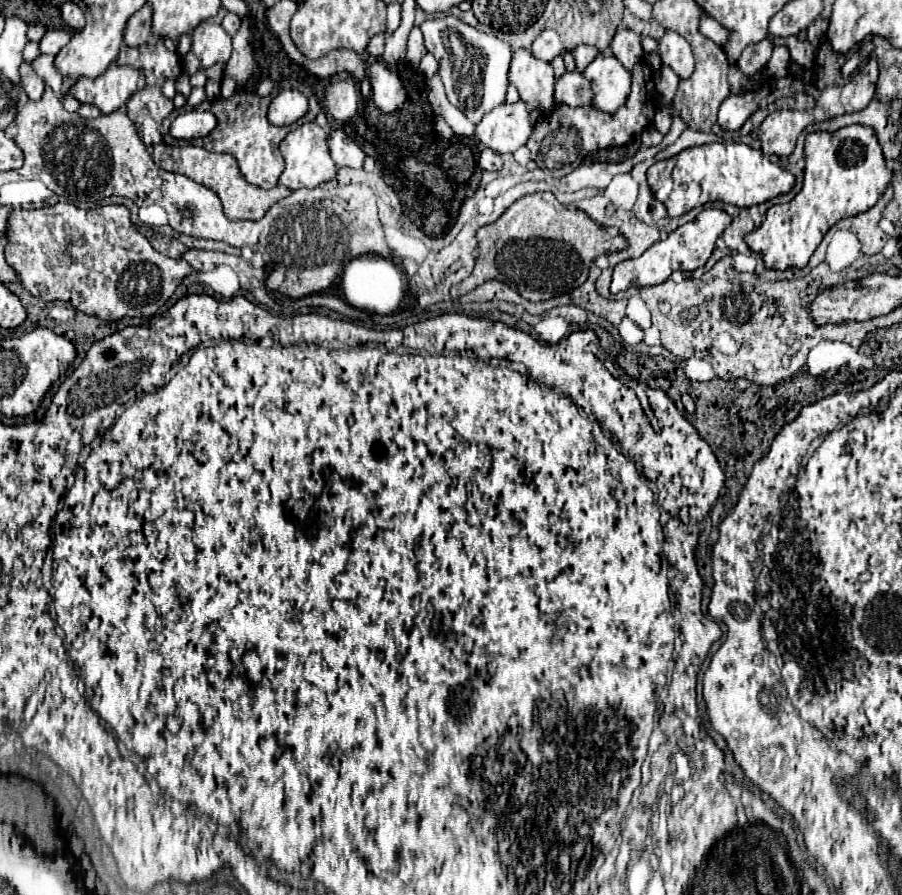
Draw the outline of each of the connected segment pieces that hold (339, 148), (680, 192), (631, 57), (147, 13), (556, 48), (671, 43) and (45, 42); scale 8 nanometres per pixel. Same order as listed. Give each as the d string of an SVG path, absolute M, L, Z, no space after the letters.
M341 128L329 130L327 146L329 146L331 158L333 158L333 162L337 164L337 168L343 168L343 166L361 168L361 166L363 166L365 152L363 152Z
M703 144L679 152L675 158L655 162L647 170L653 196L665 204L669 216L681 216L705 202L725 202L741 208L763 204L793 188L793 174L773 164L761 150L747 144Z
M617 30L615 38L611 42L611 52L627 70L631 70L643 58L643 48L641 48L639 36L631 30Z
M145 4L127 20L127 26L123 32L123 42L127 46L141 46L147 42L147 38L151 36L151 16L153 16L153 10L149 8L149 4Z
M543 30L531 46L531 54L545 62L551 62L561 52L563 52L563 44L561 44L557 32L553 32L553 30Z
M667 32L659 42L659 56L665 66L669 66L681 80L693 74L693 52L689 42L677 32Z
M47 30L39 40L39 50L41 54L57 54L69 42L69 38L71 36L67 30Z

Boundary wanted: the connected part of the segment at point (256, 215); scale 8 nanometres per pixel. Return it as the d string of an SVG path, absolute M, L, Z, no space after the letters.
M159 144L159 146L153 146L153 162L157 166L161 166L163 170L169 170L169 172L177 172L177 174L183 174L187 178L191 178L193 182L197 184L203 184L205 188L213 190L219 198L221 198L221 204L223 204L223 212L229 220L259 220L277 200L289 196L289 188L281 188L281 186L275 186L275 188L269 188L269 190L263 190L259 186L253 186L249 184L241 172L239 172L239 166L237 166L237 160L231 156L231 154L217 154L217 152L209 152L205 148L199 148L199 146L167 146L167 144Z

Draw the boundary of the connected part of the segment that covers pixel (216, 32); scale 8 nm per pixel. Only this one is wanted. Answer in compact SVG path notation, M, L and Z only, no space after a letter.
M201 22L193 32L191 50L201 60L203 68L211 68L213 64L225 64L233 50L231 36L219 24Z

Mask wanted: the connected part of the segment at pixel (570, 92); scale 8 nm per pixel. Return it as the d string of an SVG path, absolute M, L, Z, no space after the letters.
M565 72L557 80L557 102L567 106L593 106L593 90L583 72Z

